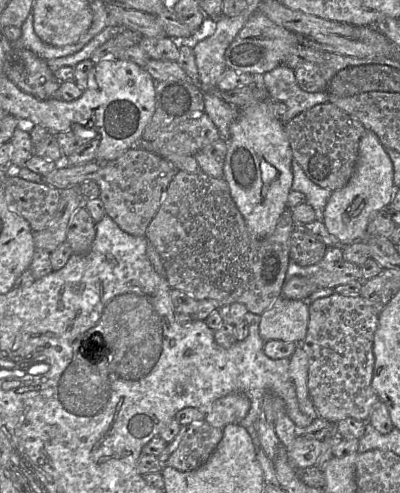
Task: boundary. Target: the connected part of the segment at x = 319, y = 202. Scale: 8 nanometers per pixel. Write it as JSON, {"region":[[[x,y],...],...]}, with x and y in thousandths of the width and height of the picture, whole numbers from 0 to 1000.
{"region":[[[733,320],[728,329],[733,369],[728,383],[755,389],[765,400],[765,412],[788,428],[790,446],[808,450],[813,418],[828,400],[830,387],[800,379],[773,363],[750,333]]]}

